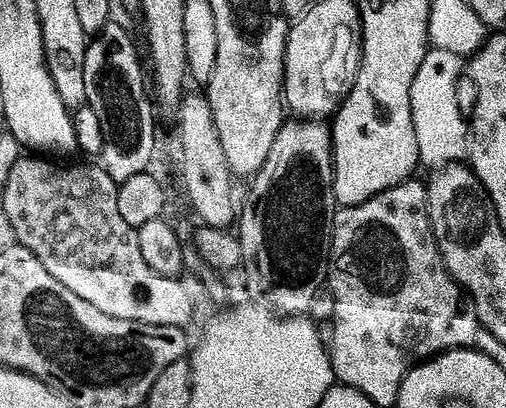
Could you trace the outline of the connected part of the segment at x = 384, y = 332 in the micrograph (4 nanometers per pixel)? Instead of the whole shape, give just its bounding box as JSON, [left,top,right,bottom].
[327,178,483,385]

